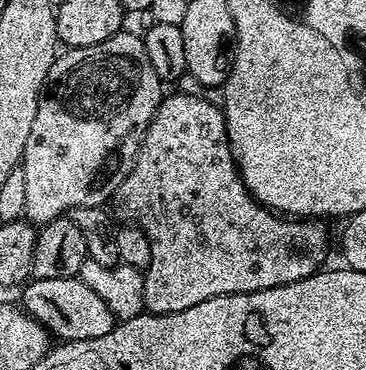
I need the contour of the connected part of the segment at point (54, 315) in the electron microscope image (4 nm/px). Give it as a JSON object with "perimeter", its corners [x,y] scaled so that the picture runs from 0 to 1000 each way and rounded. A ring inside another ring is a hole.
{"perimeter":[[[216,746],[87,754],[63,781],[60,832],[104,873],[115,873],[145,914],[164,911],[153,916],[167,924],[268,916],[268,905],[290,905],[322,876],[301,830],[290,830],[273,800],[260,786],[246,786],[246,776],[235,776],[235,765],[224,765]]]}

